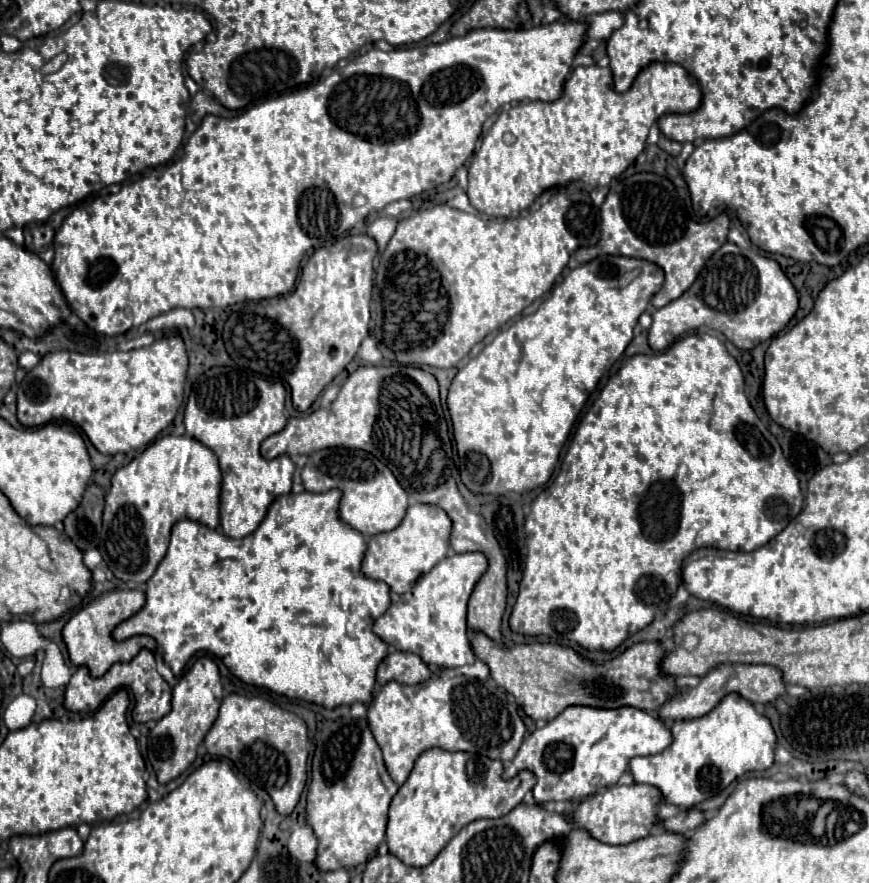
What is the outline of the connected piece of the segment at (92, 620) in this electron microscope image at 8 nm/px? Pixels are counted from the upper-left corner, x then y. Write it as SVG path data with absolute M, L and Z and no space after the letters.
M117 588L109 590L97 598L93 598L89 604L85 604L81 610L77 610L67 624L63 626L63 642L69 652L69 660L73 666L87 666L91 670L93 678L99 678L111 668L115 662L129 662L141 648L155 650L155 640L147 638L143 642L117 642L111 638L113 628L123 622L125 618L139 612L145 604L145 594L139 588Z

